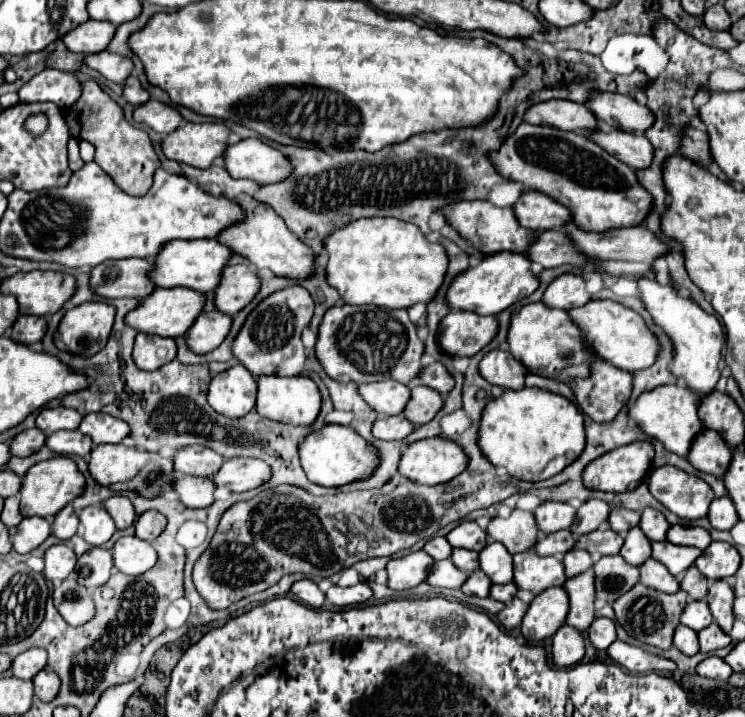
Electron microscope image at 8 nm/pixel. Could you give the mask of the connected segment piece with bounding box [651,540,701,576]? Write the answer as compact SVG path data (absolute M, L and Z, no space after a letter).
M667 540L663 542L651 542L651 558L659 560L661 564L667 566L667 570L673 576L681 576L681 572L685 572L695 558L701 554L699 548L689 548L689 546L675 546Z

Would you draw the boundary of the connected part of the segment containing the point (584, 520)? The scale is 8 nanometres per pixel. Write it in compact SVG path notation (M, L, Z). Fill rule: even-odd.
M587 500L579 510L577 510L577 518L575 522L571 524L571 532L575 536L581 536L581 534L589 534L593 530L597 530L601 526L601 522L607 520L611 508L607 502L603 500Z

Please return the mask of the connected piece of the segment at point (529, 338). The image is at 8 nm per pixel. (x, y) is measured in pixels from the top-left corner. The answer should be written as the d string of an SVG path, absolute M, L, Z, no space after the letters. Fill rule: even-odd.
M535 302L535 304L525 304L517 314L511 316L509 322L509 332L507 332L507 344L509 344L509 352L513 354L513 358L517 362L523 362L523 366L529 372L537 372L541 376L551 376L557 378L561 382L571 382L573 378L585 378L589 376L589 364L591 364L591 354L587 354L583 350L583 336L581 330L571 322L571 318L567 316L567 312L557 310L557 308L547 308L543 302Z

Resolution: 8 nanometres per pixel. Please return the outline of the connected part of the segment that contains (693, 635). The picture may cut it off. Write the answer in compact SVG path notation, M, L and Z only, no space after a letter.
M679 626L675 628L675 634L673 634L673 646L679 648L683 654L687 656L693 656L699 652L699 642L697 642L697 632L693 632L691 628L687 626Z

